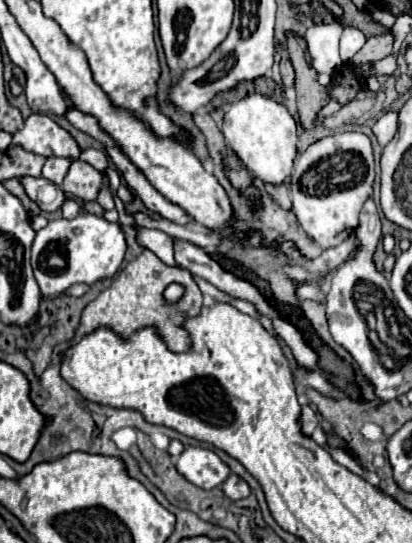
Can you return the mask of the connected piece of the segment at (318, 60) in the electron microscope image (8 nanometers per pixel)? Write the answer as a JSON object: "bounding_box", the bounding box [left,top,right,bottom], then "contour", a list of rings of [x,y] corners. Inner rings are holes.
{"bounding_box":[305,22,343,74],"contour":[[[339,22],[317,24],[307,30],[305,42],[309,46],[313,68],[317,72],[333,74],[343,66],[343,60],[339,58],[341,32],[343,32],[343,26]]]}

